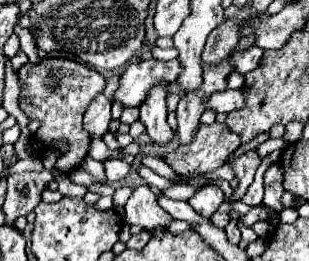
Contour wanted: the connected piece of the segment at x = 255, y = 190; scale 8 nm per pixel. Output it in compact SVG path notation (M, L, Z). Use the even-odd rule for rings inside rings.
M274 151L270 157L266 157L266 159L262 159L262 165L258 167L258 171L256 171L256 177L254 177L254 183L248 187L248 191L244 193L244 197L242 197L242 203L246 203L246 205L250 205L250 207L254 207L254 205L260 205L262 203L262 197L264 197L264 187L262 187L262 175L264 175L264 171L272 165L272 161L278 161L280 159L280 151Z

